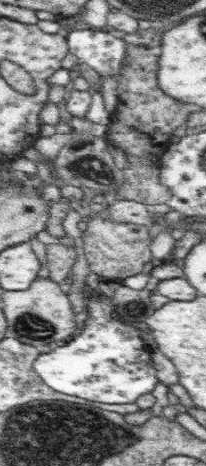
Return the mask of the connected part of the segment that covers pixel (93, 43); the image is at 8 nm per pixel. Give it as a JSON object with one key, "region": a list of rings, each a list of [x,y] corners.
{"region":[[[69,29],[67,45],[70,54],[94,68],[102,78],[110,78],[119,72],[128,39],[109,29]]]}

